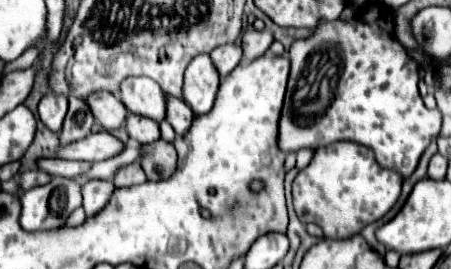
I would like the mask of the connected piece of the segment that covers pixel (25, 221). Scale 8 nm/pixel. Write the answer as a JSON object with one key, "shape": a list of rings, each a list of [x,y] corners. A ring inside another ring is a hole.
{"shape":[[[54,176],[52,182],[24,192],[20,200],[20,224],[24,230],[34,232],[64,226],[68,214],[82,204],[82,194],[76,180]]]}

